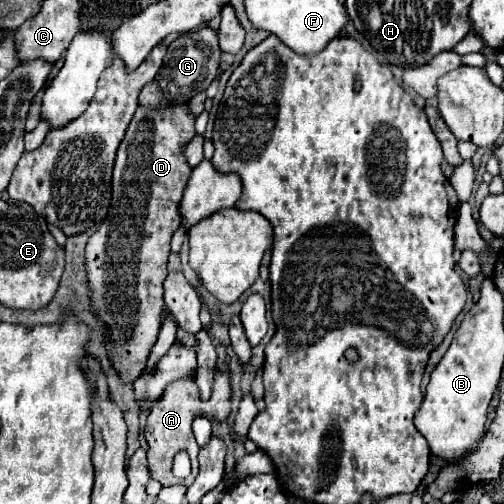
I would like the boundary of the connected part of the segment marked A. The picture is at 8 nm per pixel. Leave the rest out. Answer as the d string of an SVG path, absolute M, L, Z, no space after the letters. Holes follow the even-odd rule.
M220 366L216 368L216 376L214 376L214 388L212 388L212 396L210 400L200 400L198 394L198 384L194 378L182 378L176 380L172 384L168 384L166 392L162 394L162 398L158 402L154 402L148 422L144 426L144 438L148 442L148 468L154 480L158 480L162 486L172 486L172 484L186 484L190 486L192 480L198 474L198 444L194 440L192 434L192 420L196 416L204 416L212 422L224 422L230 416L230 404L232 404L232 384L230 384L230 376L228 372L220 370ZM176 452L186 452L190 456L190 464L192 464L192 472L188 478L178 480L172 474L172 460L176 456Z

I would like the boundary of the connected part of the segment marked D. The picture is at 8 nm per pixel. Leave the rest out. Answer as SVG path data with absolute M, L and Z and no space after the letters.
M186 104L172 108L138 108L120 148L116 150L114 170L112 170L112 204L108 208L108 216L104 224L90 236L86 244L86 272L88 272L88 298L92 312L106 326L108 332L108 360L112 368L120 374L120 378L130 384L134 382L146 368L152 346L156 344L162 308L164 308L164 288L162 282L166 278L166 262L170 256L170 240L172 234L180 228L178 206L190 176L188 162L184 160L184 144L194 136L194 116L188 114Z

